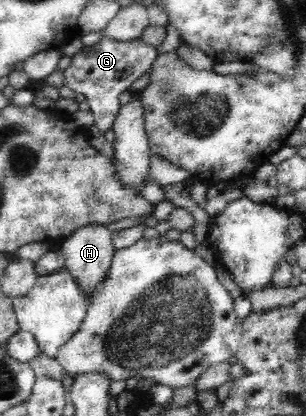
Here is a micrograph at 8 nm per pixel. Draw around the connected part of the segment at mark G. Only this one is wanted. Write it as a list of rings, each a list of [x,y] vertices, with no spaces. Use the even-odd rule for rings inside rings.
[[[109,37],[95,39],[91,46],[83,46],[79,53],[71,56],[71,64],[64,73],[64,85],[75,93],[82,93],[94,115],[94,124],[103,134],[112,129],[121,102],[119,95],[130,89],[130,85],[143,77],[157,61],[158,48],[147,43],[144,38],[128,42],[113,40]]]

